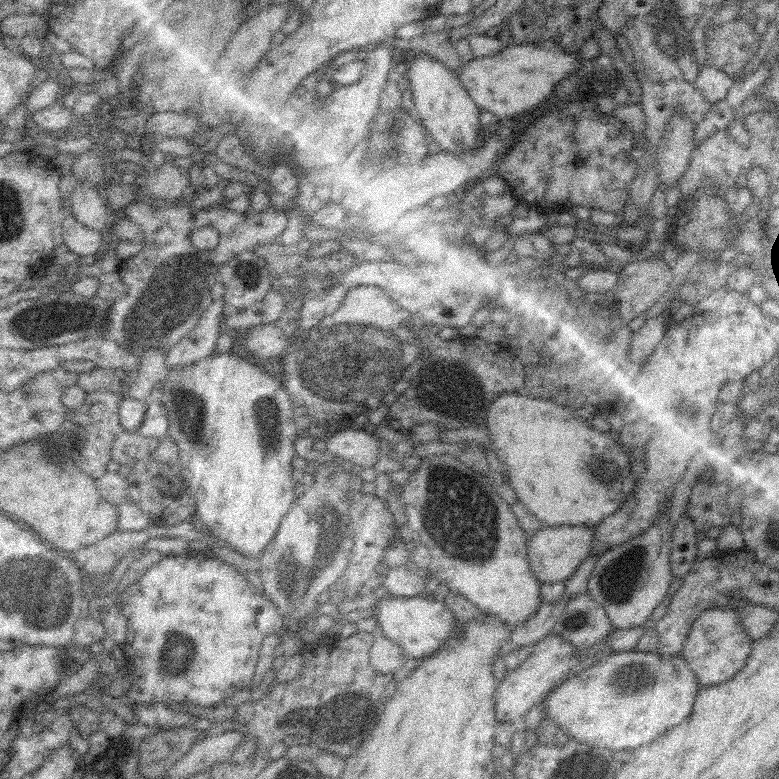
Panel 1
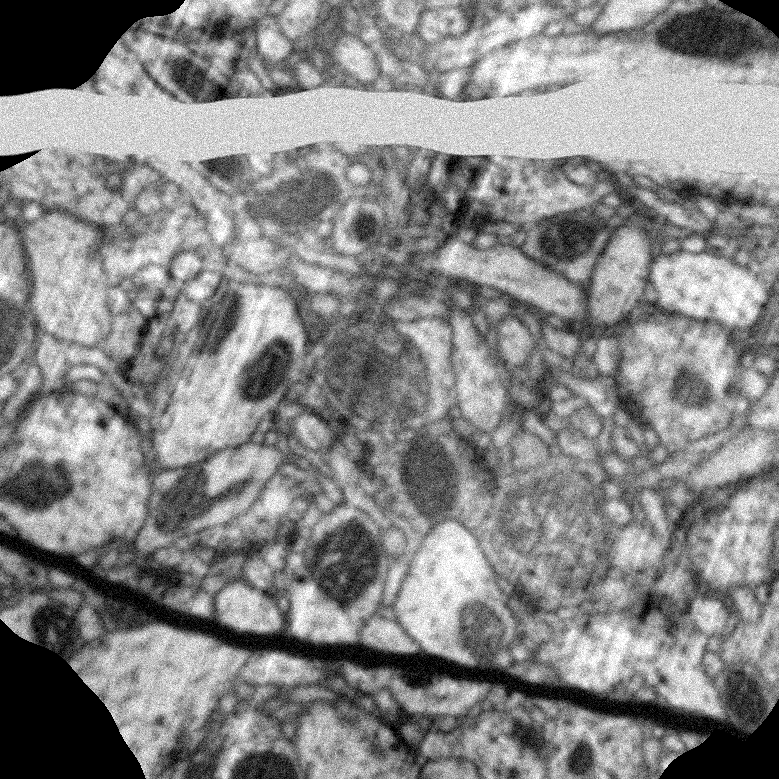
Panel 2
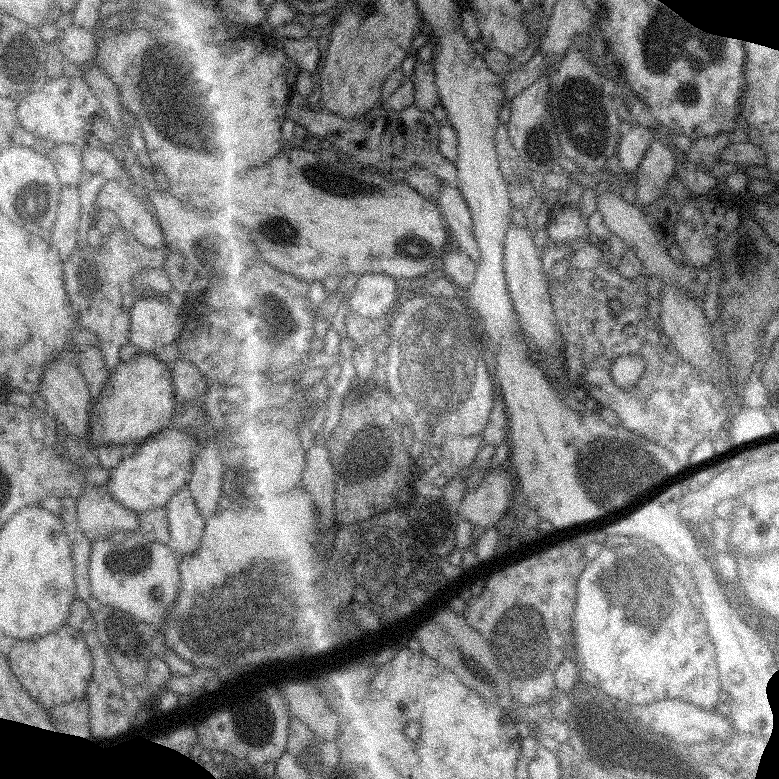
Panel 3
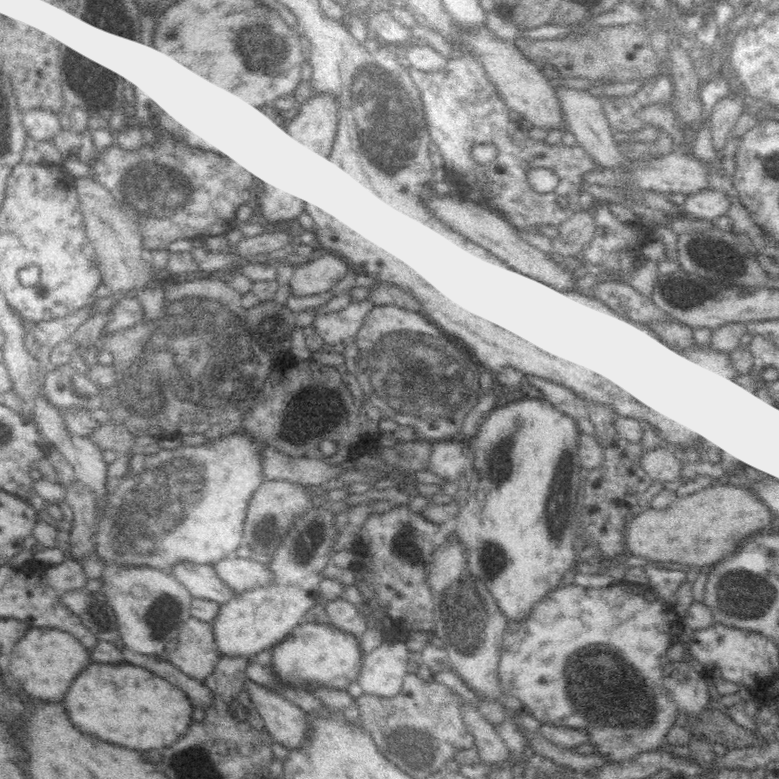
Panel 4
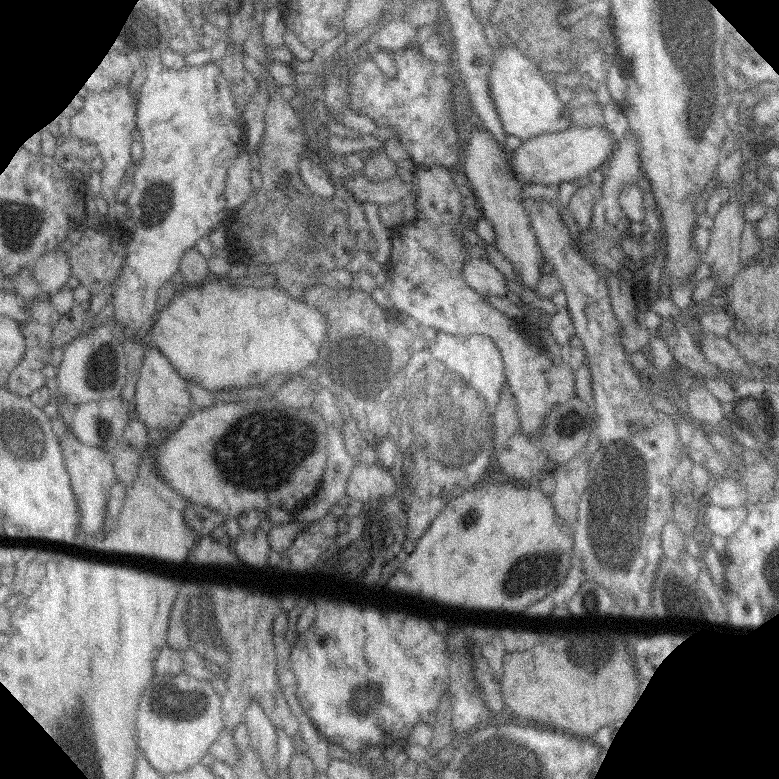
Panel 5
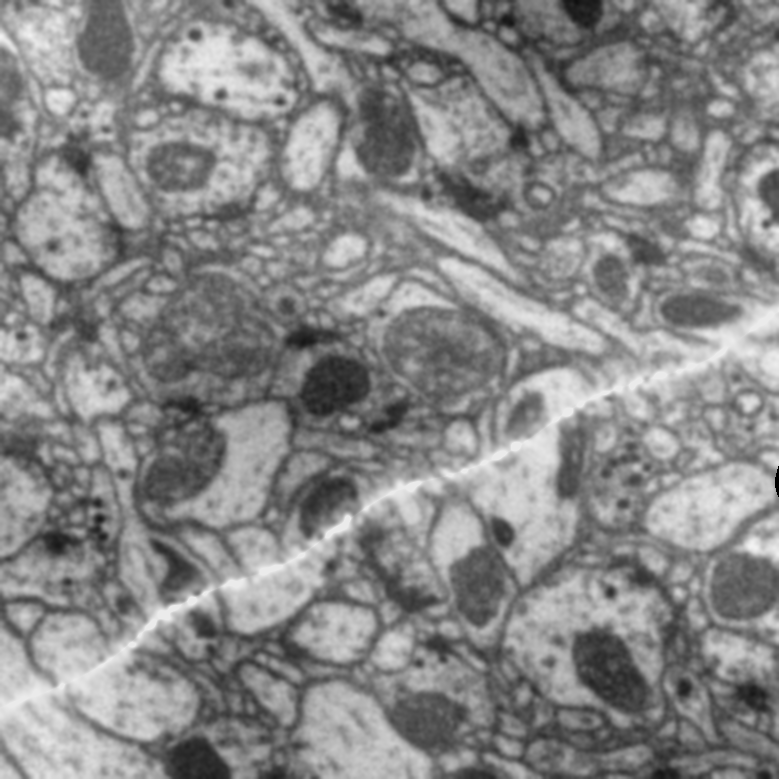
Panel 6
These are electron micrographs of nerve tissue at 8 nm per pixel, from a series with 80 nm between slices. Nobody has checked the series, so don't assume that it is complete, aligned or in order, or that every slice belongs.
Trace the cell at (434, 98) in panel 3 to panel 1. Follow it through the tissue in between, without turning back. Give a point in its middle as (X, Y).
(129, 449)

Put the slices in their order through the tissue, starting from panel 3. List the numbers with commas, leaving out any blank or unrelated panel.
3, 4, 6, 2, 1, 5

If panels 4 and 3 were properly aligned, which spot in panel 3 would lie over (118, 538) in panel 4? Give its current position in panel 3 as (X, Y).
(209, 636)

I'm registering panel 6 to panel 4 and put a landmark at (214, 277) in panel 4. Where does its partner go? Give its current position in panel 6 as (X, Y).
(231, 256)

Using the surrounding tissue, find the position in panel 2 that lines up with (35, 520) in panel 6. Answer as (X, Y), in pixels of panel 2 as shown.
(562, 742)

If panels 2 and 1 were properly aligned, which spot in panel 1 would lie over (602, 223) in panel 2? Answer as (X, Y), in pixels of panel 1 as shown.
(404, 97)

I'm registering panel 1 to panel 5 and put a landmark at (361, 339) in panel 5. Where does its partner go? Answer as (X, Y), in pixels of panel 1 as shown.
(460, 372)

